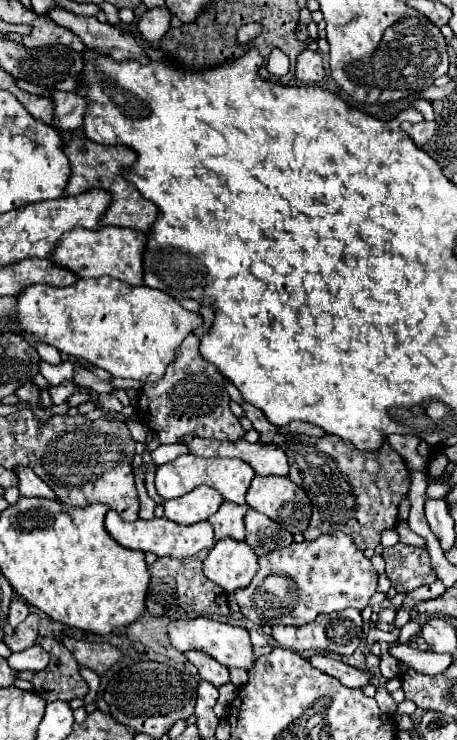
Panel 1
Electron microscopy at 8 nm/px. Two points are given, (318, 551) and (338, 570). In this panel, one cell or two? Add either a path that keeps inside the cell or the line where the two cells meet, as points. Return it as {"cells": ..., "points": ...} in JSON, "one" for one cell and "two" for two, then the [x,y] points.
{"cells":"one","points":[[329,559]]}

